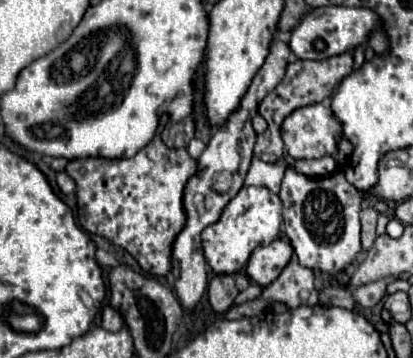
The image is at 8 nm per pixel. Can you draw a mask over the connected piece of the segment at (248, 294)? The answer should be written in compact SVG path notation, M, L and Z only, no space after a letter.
M249 284L249 288L245 288L243 292L239 292L239 296L235 298L235 304L243 304L243 302L247 302L247 300L255 300L255 298L259 298L261 296L261 288L257 286L257 284Z

